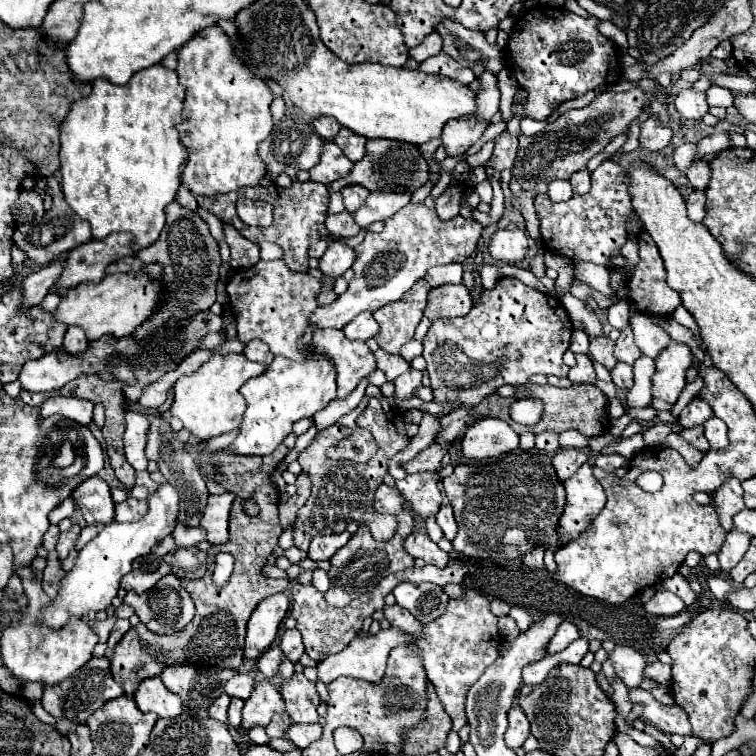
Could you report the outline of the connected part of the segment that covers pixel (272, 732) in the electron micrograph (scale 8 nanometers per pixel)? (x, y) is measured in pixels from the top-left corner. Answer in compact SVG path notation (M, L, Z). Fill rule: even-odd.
M274 716L272 726L268 726L268 728L266 728L266 732L268 732L268 736L270 736L270 738L284 738L284 730L286 730L288 726L290 726L290 724L288 724L284 718Z

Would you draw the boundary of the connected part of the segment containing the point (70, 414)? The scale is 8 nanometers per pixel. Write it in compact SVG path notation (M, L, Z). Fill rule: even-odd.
M54 396L54 398L48 398L40 406L40 414L42 414L42 418L52 416L52 414L60 414L64 418L70 418L70 420L78 422L78 424L88 426L92 422L92 408L94 408L94 404L90 400Z

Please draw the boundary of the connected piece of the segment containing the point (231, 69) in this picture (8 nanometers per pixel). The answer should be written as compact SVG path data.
M210 26L192 36L178 52L178 80L186 86L186 98L182 108L182 122L178 124L180 140L188 150L188 162L182 170L182 182L186 182L194 196L218 196L228 192L238 192L246 186L258 186L266 174L266 164L258 156L258 144L268 138L272 130L270 102L274 100L268 86L250 74L248 68L240 64L234 56L228 36L218 28Z

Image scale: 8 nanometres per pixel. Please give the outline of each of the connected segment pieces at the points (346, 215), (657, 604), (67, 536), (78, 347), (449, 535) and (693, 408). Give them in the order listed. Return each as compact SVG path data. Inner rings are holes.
M340 212L340 214L328 216L326 218L326 228L328 228L330 236L336 236L336 238L352 238L360 232L360 228L352 220L350 212Z
M662 590L662 592L656 592L656 596L644 608L646 608L648 614L656 614L656 616L676 616L686 606L684 606L684 602L682 602L680 596L672 594L670 590Z
M74 526L74 528L68 530L68 532L60 532L58 544L56 544L56 552L58 552L58 558L60 558L60 560L64 560L64 558L68 556L68 552L74 548L78 534L80 534L80 528L78 528L78 526Z
M68 328L66 330L66 336L64 336L64 344L62 344L62 350L70 356L78 356L82 354L84 350L88 348L88 340L86 340L86 334L82 328Z
M442 506L436 520L438 520L438 526L444 532L444 538L454 540L454 536L456 536L456 520L454 520L454 514L452 514L452 506Z
M694 398L694 400L680 412L678 422L680 422L680 426L684 426L684 428L692 428L692 426L698 426L698 424L704 424L710 416L712 416L710 406L708 406L704 400Z

